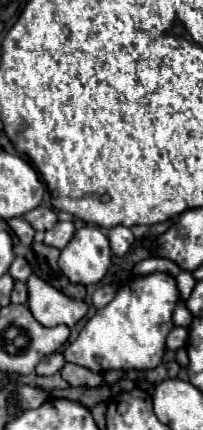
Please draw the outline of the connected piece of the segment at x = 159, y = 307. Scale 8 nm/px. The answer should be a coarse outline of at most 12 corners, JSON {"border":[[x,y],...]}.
{"border":[[176,279],[126,281],[66,361],[94,373],[158,367]]}

